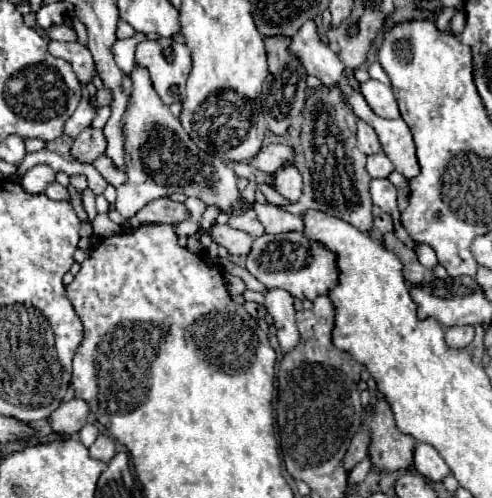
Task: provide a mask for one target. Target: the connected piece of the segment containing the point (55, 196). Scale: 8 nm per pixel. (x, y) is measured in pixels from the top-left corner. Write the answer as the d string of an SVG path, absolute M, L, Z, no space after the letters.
M52 182L46 186L44 194L50 198L50 200L68 200L68 192L64 186L60 186L58 182Z

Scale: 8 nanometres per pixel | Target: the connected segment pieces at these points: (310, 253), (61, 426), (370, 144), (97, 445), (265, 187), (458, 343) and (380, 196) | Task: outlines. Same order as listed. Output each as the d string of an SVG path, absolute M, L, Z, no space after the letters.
M304 232L286 234L262 234L254 240L250 254L246 256L246 268L266 288L284 288L294 298L314 300L320 294L328 294L336 286L340 270L336 266L336 254L320 242L312 242Z
M72 398L70 402L62 402L50 416L50 424L58 434L74 436L86 424L88 404L80 398Z
M358 120L358 148L364 154L376 154L376 152L382 150L380 140L378 140L378 134L374 132L372 126L368 126L362 120Z
M100 434L96 438L96 442L88 448L90 450L90 456L96 458L96 460L104 460L104 462L110 462L110 458L116 454L114 450L114 440L106 434Z
M260 184L258 190L262 190L262 194L266 196L266 200L268 200L270 204L276 204L276 206L288 206L288 204L292 204L292 202L288 202L286 198L282 198L270 184Z
M452 326L444 330L444 340L450 348L464 348L474 340L474 328L472 326Z
M376 178L370 182L370 194L376 206L388 214L400 214L396 208L396 186L386 178Z

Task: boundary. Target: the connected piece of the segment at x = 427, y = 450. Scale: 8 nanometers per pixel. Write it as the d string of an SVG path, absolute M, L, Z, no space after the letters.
M422 442L414 450L414 468L430 482L438 482L450 472L450 468L446 466L446 462L438 454L438 450L432 448L430 444L422 444Z

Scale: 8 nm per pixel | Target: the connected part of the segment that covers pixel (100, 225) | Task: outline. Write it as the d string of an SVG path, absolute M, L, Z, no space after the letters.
M98 214L98 216L92 220L92 226L94 226L94 236L96 236L98 240L122 232L122 226L110 222L110 218L108 218L106 214Z

